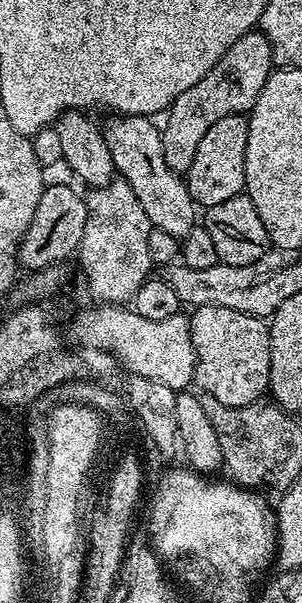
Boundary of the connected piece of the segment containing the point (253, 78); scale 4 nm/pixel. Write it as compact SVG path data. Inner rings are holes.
M251 31L240 35L226 54L196 83L196 87L188 87L175 101L170 104L165 114L166 125L161 126L162 142L164 143L164 159L168 167L179 175L184 175L192 167L192 159L196 159L196 150L204 135L216 119L224 119L224 115L233 113L249 114L250 108L260 99L260 91L264 91L264 83L274 72L276 62L274 52L268 43L265 33Z

